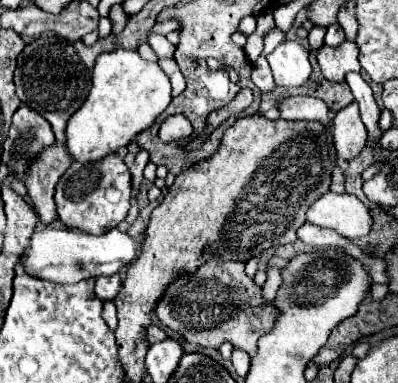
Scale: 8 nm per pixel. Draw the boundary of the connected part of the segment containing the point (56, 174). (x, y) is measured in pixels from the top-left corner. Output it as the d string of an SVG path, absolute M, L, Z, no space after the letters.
M54 143L48 151L42 151L38 159L34 159L30 167L30 175L26 179L28 195L34 201L34 209L44 223L52 223L56 219L54 205L54 187L64 171L70 167L72 157L65 145Z

